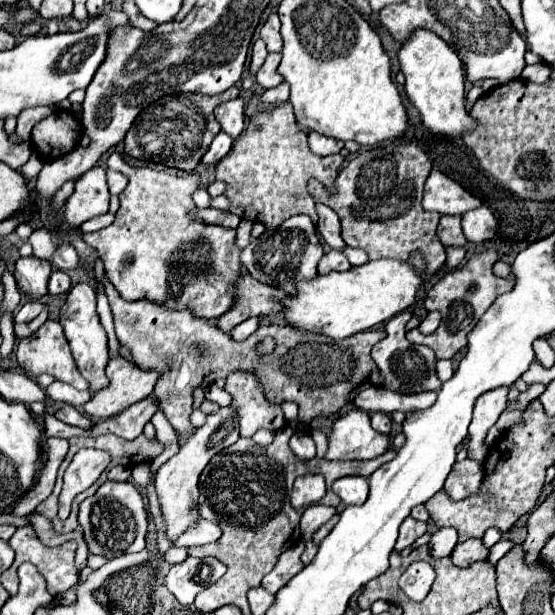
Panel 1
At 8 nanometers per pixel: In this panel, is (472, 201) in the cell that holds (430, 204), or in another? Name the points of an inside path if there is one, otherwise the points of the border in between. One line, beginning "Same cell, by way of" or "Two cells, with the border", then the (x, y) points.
Same cell, by way of (451, 207)

